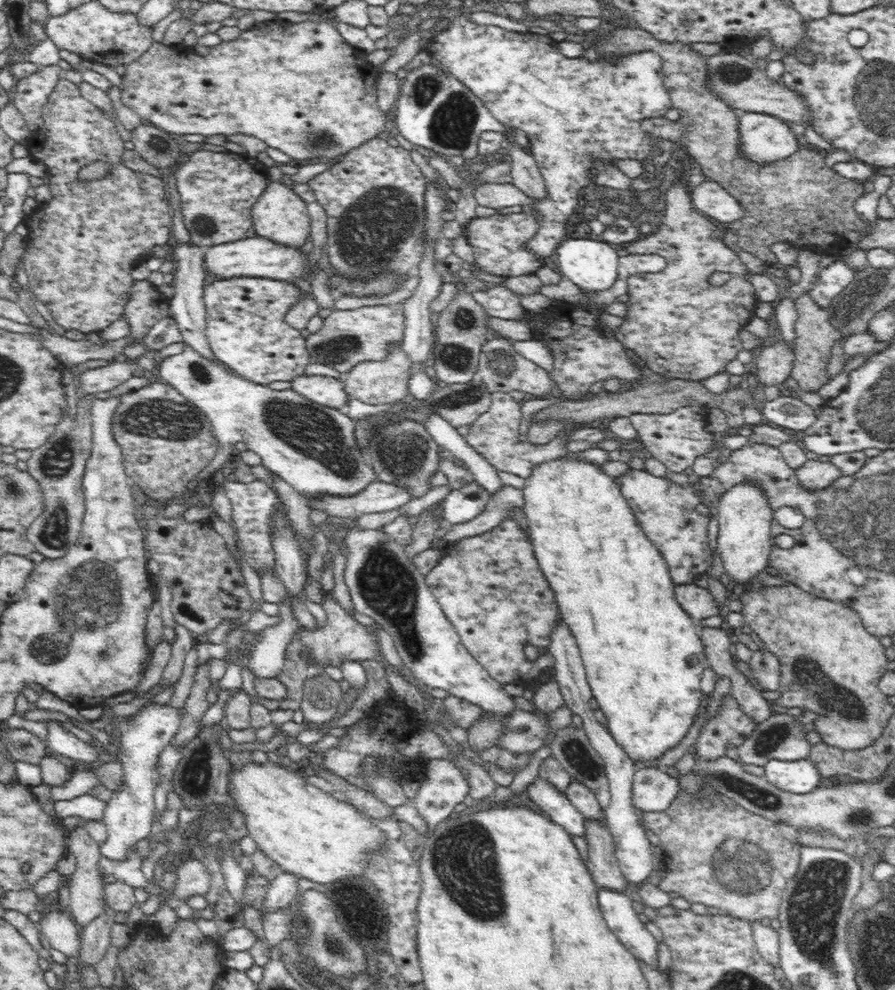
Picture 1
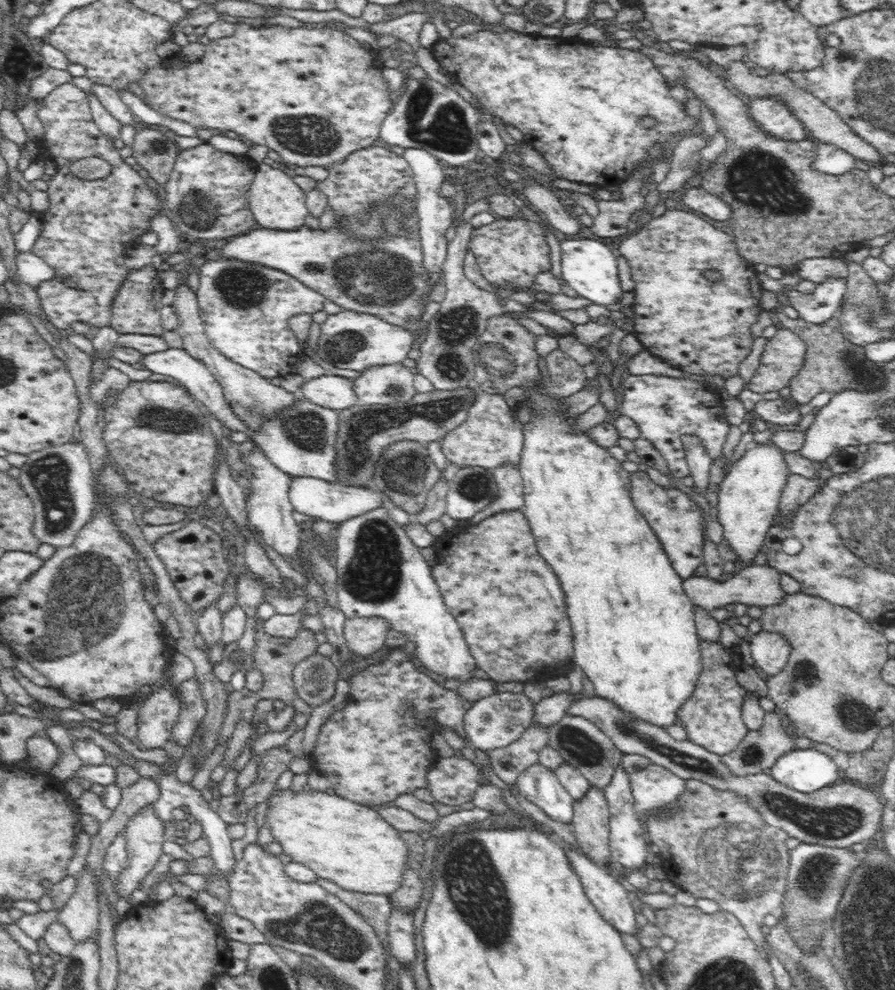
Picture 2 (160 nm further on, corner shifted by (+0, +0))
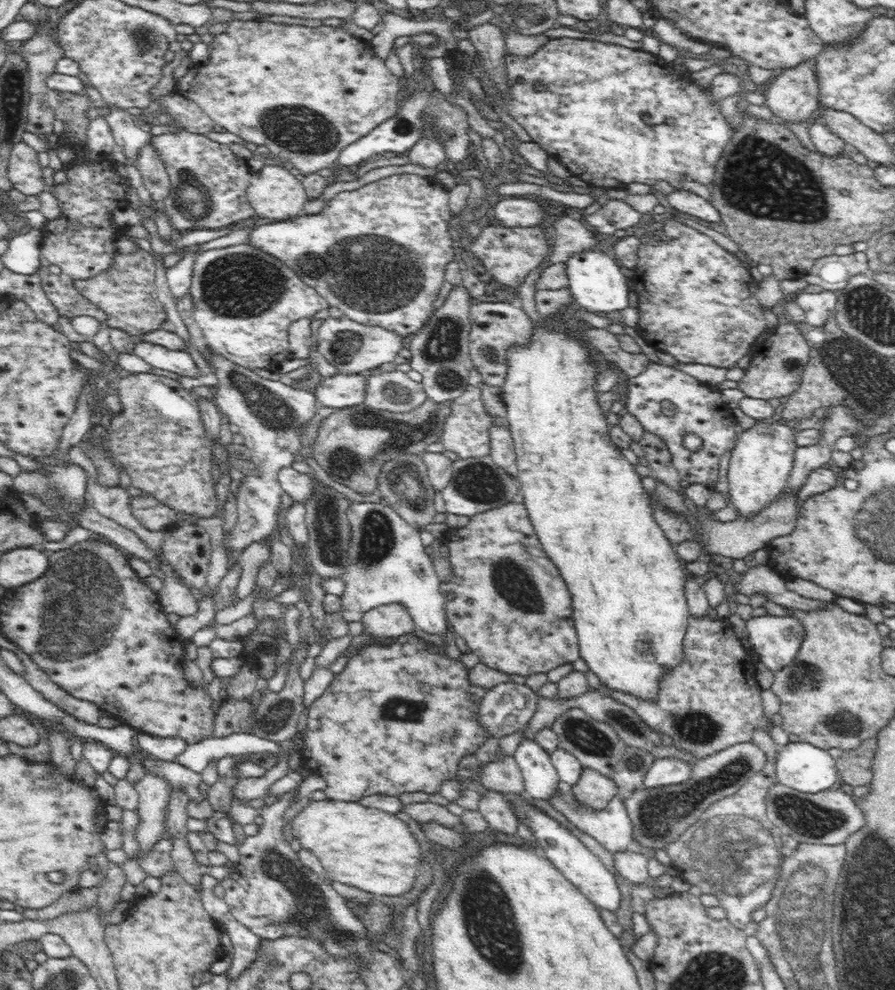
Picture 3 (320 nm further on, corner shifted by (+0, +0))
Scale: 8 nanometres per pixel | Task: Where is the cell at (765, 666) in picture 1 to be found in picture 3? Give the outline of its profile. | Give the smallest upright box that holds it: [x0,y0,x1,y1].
[746,615,804,671]

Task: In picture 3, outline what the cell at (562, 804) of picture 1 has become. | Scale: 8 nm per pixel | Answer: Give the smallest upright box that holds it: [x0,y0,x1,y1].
[512,739,560,799]

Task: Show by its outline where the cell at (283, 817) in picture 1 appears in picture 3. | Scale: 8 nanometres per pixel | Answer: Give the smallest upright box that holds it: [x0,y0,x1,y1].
[292,799,422,896]

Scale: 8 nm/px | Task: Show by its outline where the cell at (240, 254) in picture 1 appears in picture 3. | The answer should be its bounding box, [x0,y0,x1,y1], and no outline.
[246,174,457,338]

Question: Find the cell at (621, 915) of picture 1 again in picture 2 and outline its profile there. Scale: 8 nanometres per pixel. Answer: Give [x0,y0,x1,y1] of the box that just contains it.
[566,847,639,936]

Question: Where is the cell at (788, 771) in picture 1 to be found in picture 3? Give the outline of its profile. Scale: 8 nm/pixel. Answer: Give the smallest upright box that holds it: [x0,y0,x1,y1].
[776,741,838,793]

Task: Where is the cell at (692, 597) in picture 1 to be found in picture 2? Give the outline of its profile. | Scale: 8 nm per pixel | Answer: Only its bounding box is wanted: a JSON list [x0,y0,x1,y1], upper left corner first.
[683,565,785,612]

